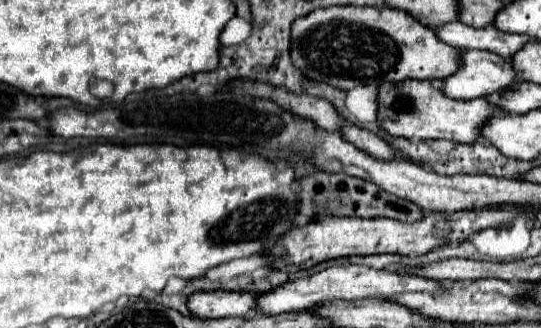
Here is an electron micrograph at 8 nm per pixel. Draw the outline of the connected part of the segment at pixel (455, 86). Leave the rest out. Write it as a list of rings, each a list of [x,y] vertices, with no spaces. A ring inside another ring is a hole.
[[[464,50],[458,58],[458,72],[444,78],[440,90],[448,98],[480,98],[486,94],[500,92],[516,82],[512,64],[498,54],[482,50]]]

